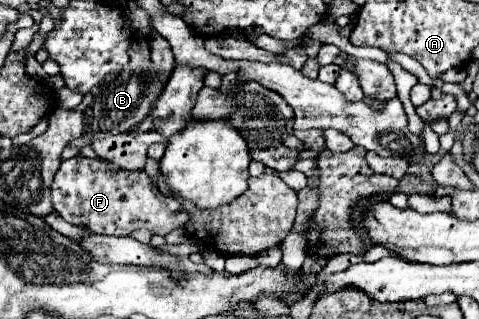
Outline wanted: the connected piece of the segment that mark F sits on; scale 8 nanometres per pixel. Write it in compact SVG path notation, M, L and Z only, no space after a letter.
M74 156L60 164L52 182L52 204L56 212L70 224L82 224L94 234L128 236L138 228L146 228L152 234L166 236L174 228L188 224L190 214L182 204L158 192L144 170L126 172L122 168L110 168L104 160L90 160Z

